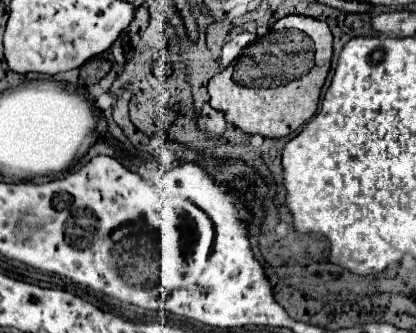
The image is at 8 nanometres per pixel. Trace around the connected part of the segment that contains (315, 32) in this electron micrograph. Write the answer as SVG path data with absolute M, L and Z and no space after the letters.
M288 15L284 17L284 29L300 29L300 33L308 33L312 37L312 45L316 45L316 65L312 65L312 73L324 73L330 71L332 65L332 33L328 23L306 17L306 15Z

